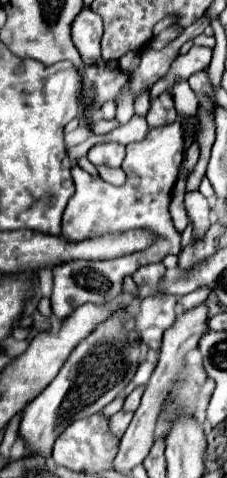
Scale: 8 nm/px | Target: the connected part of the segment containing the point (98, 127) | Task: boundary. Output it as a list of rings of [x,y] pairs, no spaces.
[[[94,120],[94,122],[90,124],[90,132],[92,132],[92,134],[106,134],[106,132],[114,130],[116,126],[118,126],[116,120]]]

